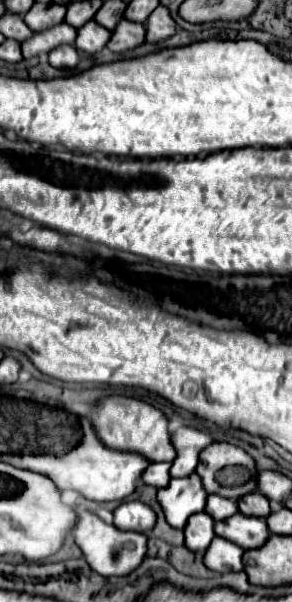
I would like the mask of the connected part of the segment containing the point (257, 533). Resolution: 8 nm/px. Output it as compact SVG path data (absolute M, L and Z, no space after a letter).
M236 512L232 518L216 522L214 532L216 532L216 536L230 540L244 550L262 546L266 542L266 536L270 536L266 520L250 518L240 512Z

